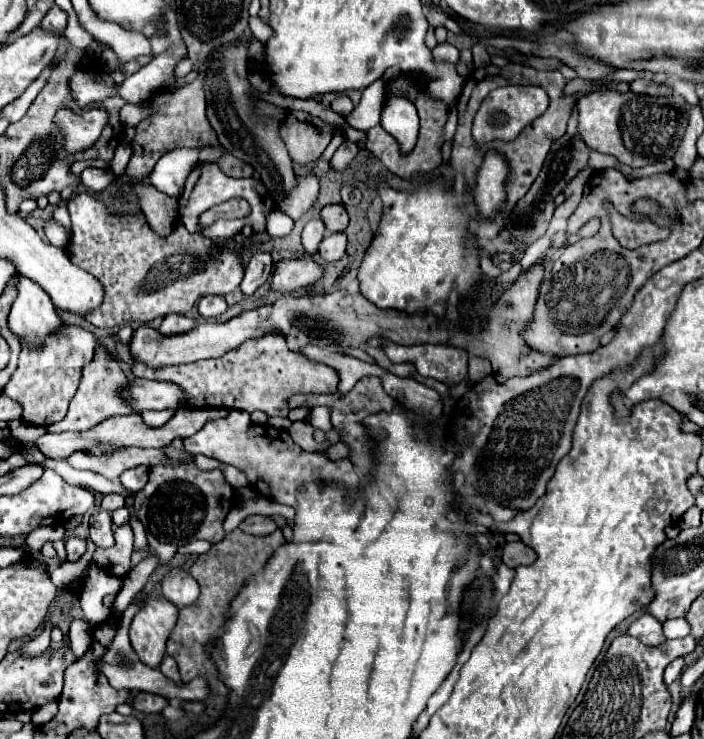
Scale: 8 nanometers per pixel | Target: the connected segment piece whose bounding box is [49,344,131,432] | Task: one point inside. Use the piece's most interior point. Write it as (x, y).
(95, 400)

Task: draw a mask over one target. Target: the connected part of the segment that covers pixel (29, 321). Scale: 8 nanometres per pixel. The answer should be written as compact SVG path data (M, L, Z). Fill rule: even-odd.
M19 276L13 286L17 288L17 298L11 304L9 328L17 336L39 340L49 332L55 332L63 324L55 314L55 306L49 294L39 284L25 276Z

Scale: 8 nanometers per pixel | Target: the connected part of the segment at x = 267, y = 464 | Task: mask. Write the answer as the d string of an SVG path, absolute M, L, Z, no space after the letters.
M231 410L229 416L207 420L205 426L191 438L183 440L183 448L189 454L203 454L209 458L215 458L223 464L231 464L239 470L243 470L251 482L255 484L257 492L265 494L269 492L269 498L279 504L295 506L295 490L301 482L311 480L339 480L349 490L349 498L355 498L360 486L360 479L357 476L353 464L349 460L329 460L319 452L305 452L301 450L287 432L277 432L277 436L269 434L267 426L251 424L251 418L247 412Z

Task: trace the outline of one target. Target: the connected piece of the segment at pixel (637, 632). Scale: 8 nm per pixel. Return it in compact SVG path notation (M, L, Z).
M643 614L639 620L635 620L631 624L629 626L629 636L639 638L647 646L659 646L659 644L665 642L661 622L657 618L653 618L651 614Z

